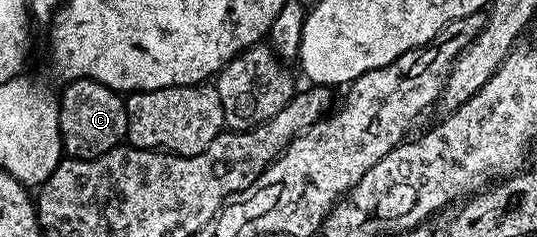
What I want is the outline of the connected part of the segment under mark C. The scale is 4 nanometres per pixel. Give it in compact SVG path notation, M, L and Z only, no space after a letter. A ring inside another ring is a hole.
M74 78L59 94L59 142L70 158L91 159L111 152L127 138L127 108L118 91L93 78Z

